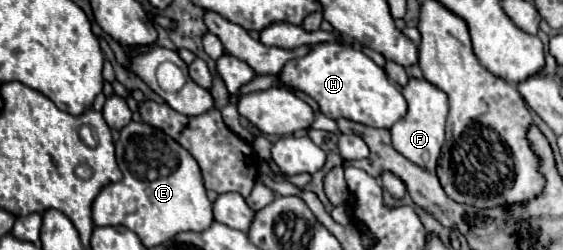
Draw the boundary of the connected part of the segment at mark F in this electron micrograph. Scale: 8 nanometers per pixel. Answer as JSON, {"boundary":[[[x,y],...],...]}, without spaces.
{"boundary":[[[409,77],[407,85],[397,85],[401,95],[407,101],[407,113],[391,127],[391,137],[395,149],[405,155],[409,161],[425,167],[427,171],[435,171],[441,147],[445,143],[445,119],[449,113],[449,103],[445,91],[429,83],[427,79]]]}

